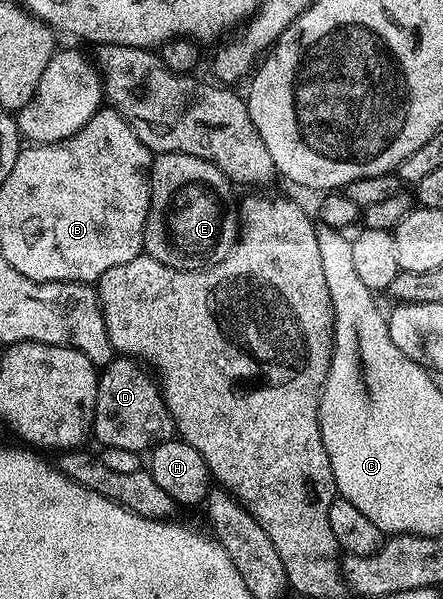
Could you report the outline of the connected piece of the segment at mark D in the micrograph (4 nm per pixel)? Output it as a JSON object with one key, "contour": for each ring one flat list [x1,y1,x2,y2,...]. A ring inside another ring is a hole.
{"contour":[[115,357,107,367,101,368,92,435,93,438,99,439,102,447,132,449,139,453,146,453,175,434,174,419,166,412,166,403,162,400,161,390,150,391,151,376,149,374,146,376,141,369,143,370,135,360,129,357]]}

